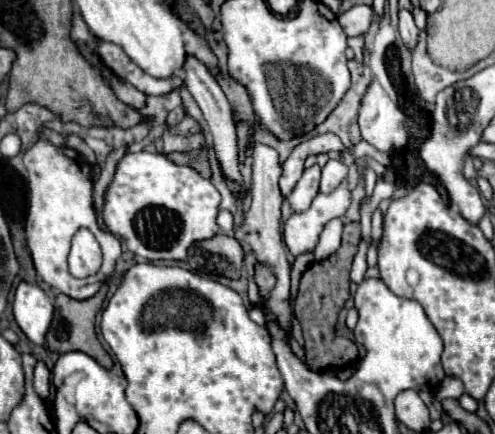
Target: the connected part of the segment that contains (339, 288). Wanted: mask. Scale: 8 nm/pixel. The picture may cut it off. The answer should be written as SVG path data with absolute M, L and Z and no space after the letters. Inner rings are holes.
M352 222L344 226L344 234L342 234L342 246L328 256L326 260L314 262L306 268L306 272L300 278L300 286L298 286L298 296L294 302L294 316L298 318L298 322L302 324L302 332L304 332L304 350L306 350L306 366L312 372L326 372L326 370L334 370L334 368L346 368L352 362L356 362L358 358L358 348L352 340L348 338L338 338L336 336L336 322L338 322L338 314L344 308L346 298L350 296L350 266L352 266L352 258L358 250L358 242L360 242L360 224ZM342 264L344 264L344 282L342 282Z

